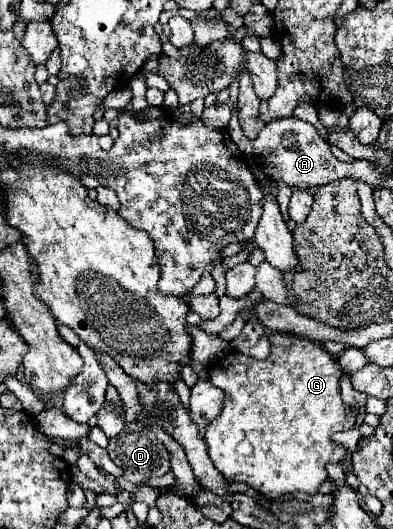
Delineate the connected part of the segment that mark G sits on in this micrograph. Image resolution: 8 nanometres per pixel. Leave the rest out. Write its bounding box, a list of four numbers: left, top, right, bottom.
[205,333,355,495]

